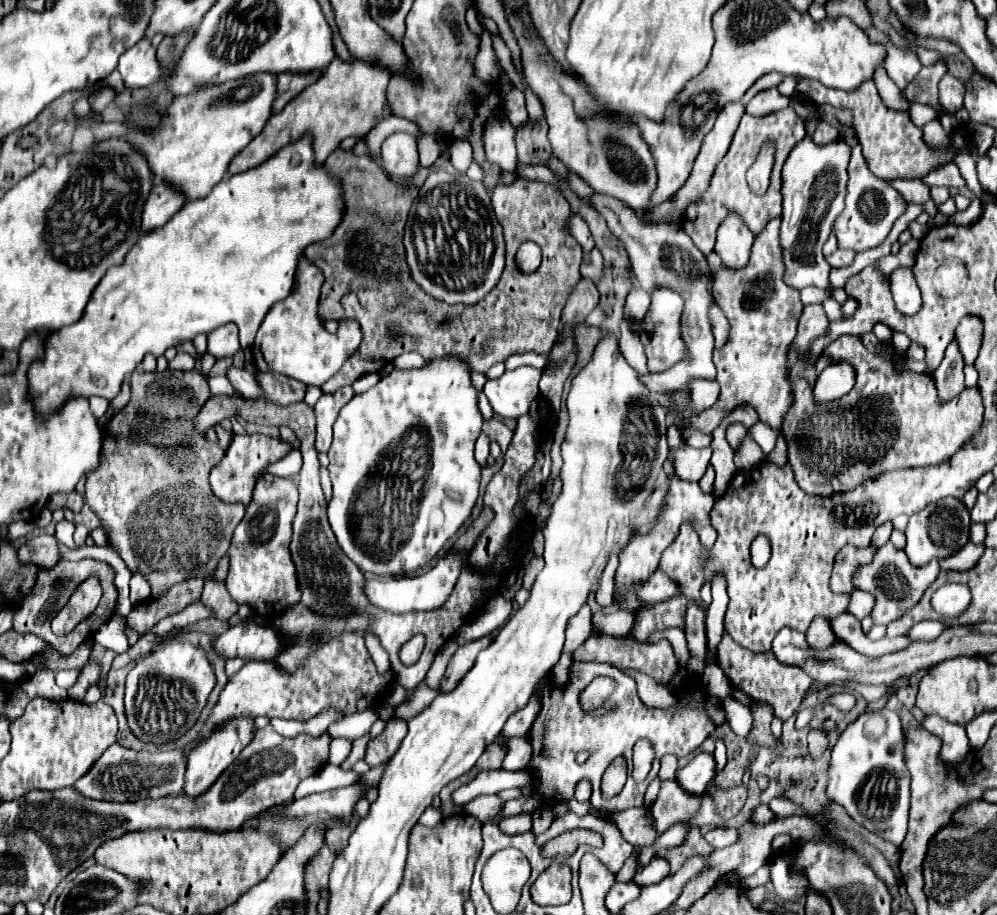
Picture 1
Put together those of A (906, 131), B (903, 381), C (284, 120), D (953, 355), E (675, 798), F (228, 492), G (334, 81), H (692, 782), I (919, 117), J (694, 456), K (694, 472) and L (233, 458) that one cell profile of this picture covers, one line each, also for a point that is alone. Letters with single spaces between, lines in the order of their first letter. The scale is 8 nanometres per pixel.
A
B
C G
D
E
F L
H
I
J K

